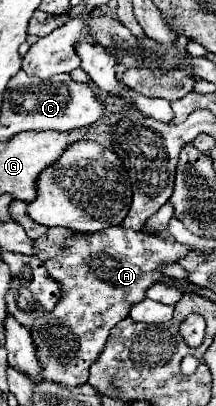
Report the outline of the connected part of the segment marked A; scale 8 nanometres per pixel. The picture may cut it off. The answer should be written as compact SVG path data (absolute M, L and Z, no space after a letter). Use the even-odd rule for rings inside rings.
M116 225L94 235L76 233L74 237L66 237L62 253L44 261L50 277L60 283L62 295L56 307L38 317L30 329L42 377L70 387L84 385L88 369L100 357L110 329L128 317L134 303L146 299L146 289L162 279L160 267L180 261L188 251L200 253L198 249L176 243L168 229L148 233Z

